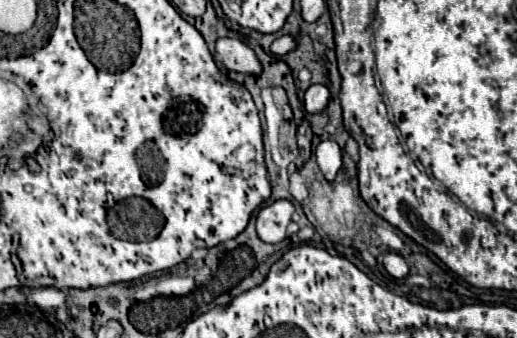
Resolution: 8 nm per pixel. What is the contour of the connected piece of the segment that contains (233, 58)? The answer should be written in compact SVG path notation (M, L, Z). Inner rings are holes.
M228 37L218 39L216 53L220 55L220 61L228 71L238 71L238 73L248 73L248 75L262 73L262 65L258 57L254 55L254 51L238 39L228 39Z

